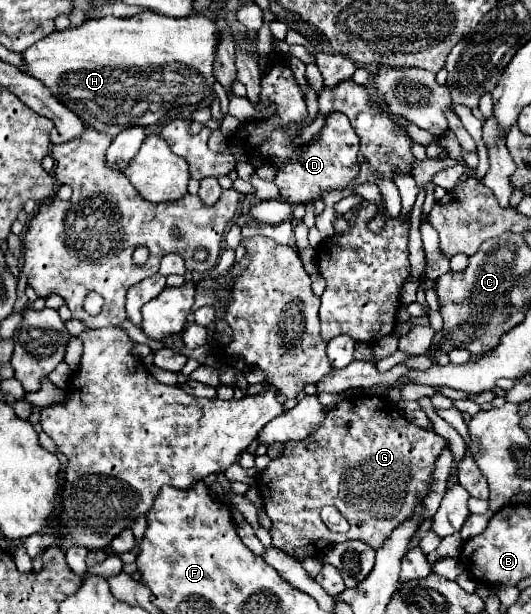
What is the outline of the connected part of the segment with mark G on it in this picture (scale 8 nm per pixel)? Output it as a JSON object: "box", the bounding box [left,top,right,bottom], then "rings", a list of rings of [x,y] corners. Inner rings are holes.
{"box":[257,395,443,559],"rings":[[[373,395],[341,401],[327,413],[323,427],[319,427],[311,439],[287,441],[285,451],[271,459],[267,469],[259,473],[257,485],[263,497],[263,509],[273,521],[269,531],[273,545],[295,559],[317,557],[327,545],[343,543],[347,539],[361,539],[377,549],[379,543],[383,543],[383,539],[391,533],[391,527],[395,527],[395,523],[403,523],[403,519],[411,515],[411,507],[415,507],[415,503],[429,493],[433,463],[443,445],[443,437],[407,421],[399,413],[397,405],[387,397]],[[325,505],[335,505],[347,517],[351,525],[347,533],[333,533],[327,529],[319,515]]]}

